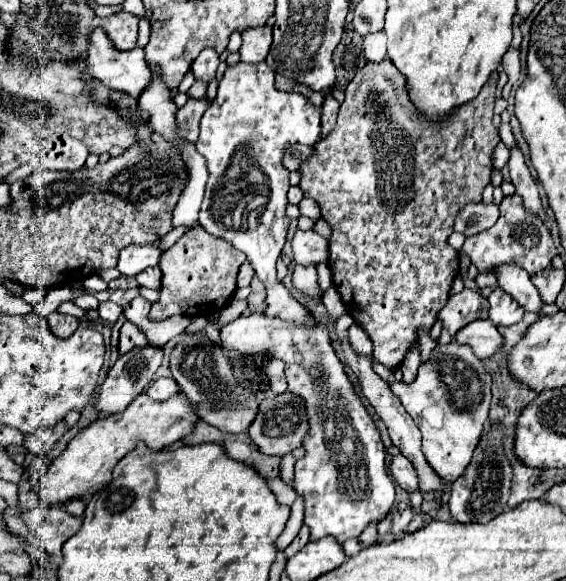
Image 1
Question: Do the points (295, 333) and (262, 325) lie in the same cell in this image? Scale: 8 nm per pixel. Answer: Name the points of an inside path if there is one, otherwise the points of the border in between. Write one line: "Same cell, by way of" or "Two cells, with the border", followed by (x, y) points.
Same cell, by way of (271, 324)

